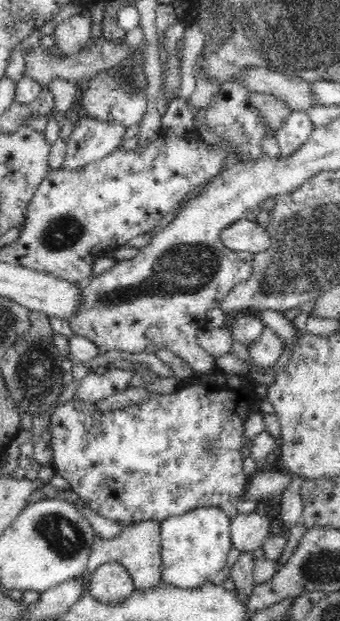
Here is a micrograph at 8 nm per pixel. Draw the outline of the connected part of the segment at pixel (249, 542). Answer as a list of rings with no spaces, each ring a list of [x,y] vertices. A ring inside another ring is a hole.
[[[254,511],[248,514],[237,514],[231,520],[231,540],[234,548],[240,553],[252,552],[263,547],[270,536],[270,518],[266,514]]]

